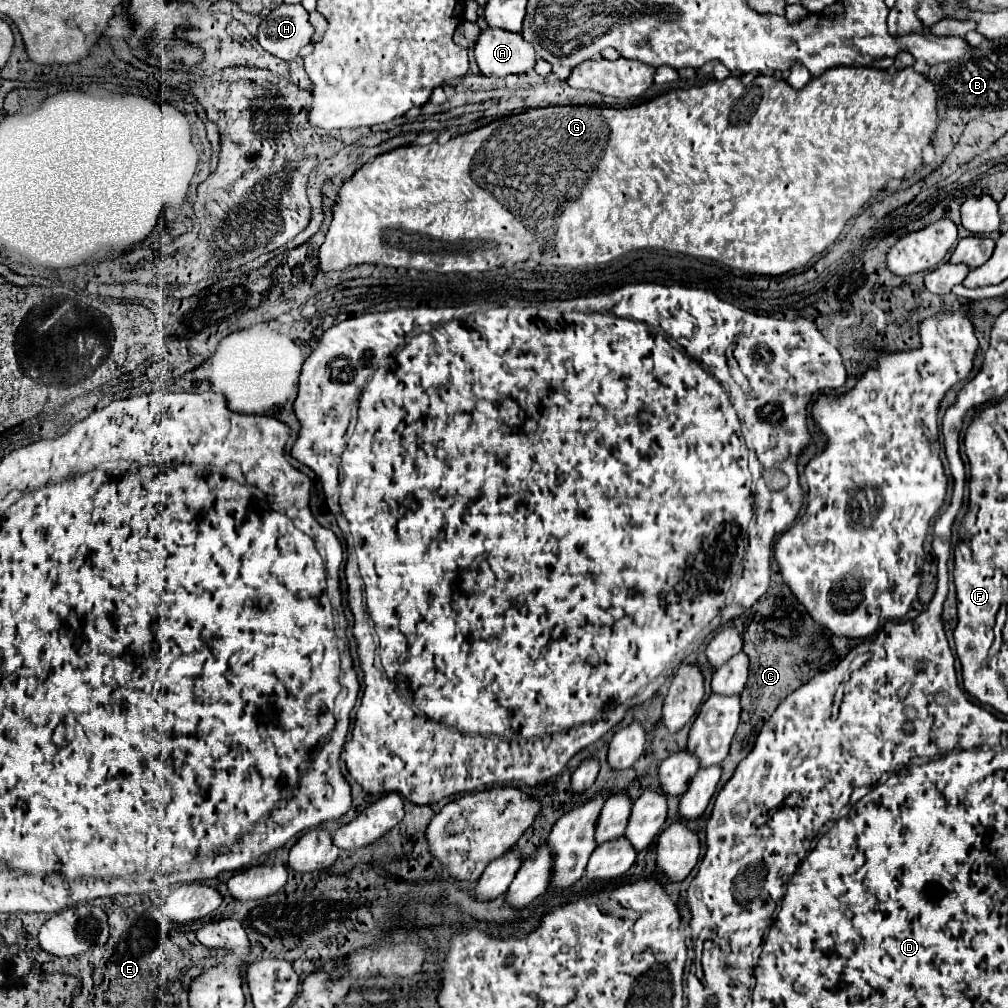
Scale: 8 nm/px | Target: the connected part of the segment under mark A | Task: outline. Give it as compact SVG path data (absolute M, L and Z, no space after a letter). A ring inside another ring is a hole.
M484 28L480 32L474 56L480 72L492 78L526 74L536 64L534 46L522 42L520 34L498 28Z

